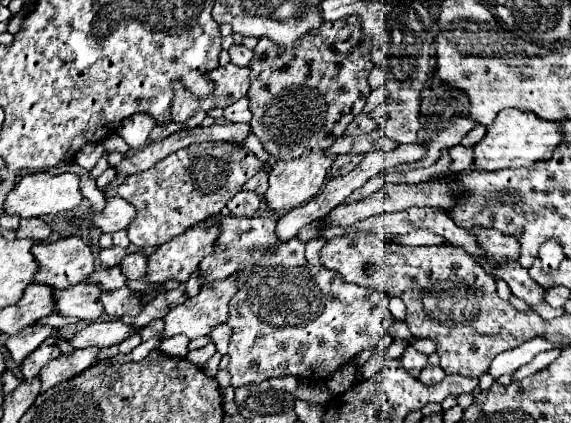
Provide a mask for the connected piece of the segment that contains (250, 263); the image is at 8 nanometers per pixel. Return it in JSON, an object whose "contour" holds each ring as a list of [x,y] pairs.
{"contour":[[[220,215],[212,219],[210,225],[220,227],[220,237],[216,239],[214,251],[202,259],[200,271],[210,279],[226,279],[238,269],[240,291],[230,301],[230,317],[226,321],[232,327],[230,347],[228,347],[228,371],[232,375],[232,387],[242,387],[248,383],[260,383],[270,377],[292,375],[306,381],[326,381],[342,365],[350,363],[360,351],[374,349],[384,333],[390,331],[394,317],[388,307],[388,295],[346,283],[338,273],[326,267],[308,265],[304,259],[304,243],[294,237],[288,243],[280,243],[276,237],[276,219],[270,217],[234,217]]]}

